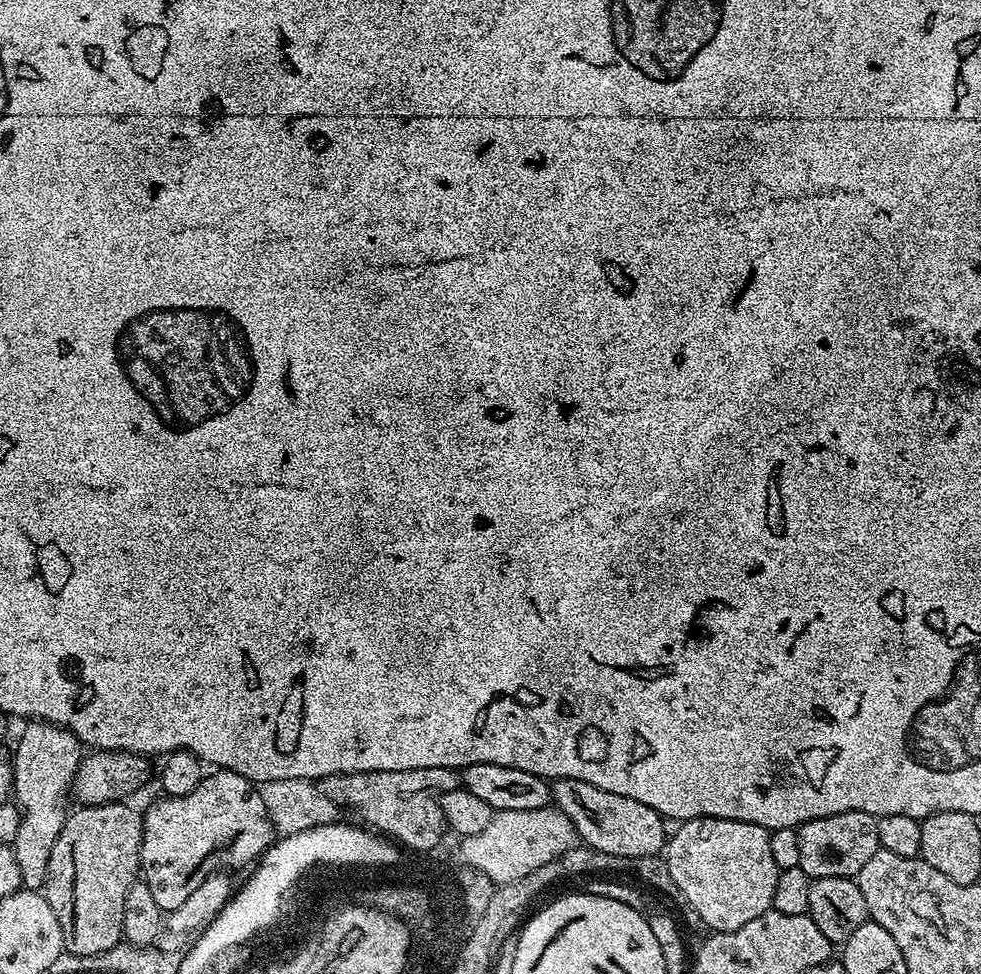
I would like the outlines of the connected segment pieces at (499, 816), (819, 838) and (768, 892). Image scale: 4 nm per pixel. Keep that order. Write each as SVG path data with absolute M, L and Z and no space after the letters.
M555 806L538 810L493 811L486 830L473 836L465 836L459 841L460 856L464 864L476 869L493 881L496 886L509 884L518 878L526 878L538 866L554 862L562 854L577 847L576 827L566 818L566 814Z
M839 812L833 816L823 816L800 825L798 829L799 868L809 878L838 878L850 876L855 878L874 858L881 848L878 842L877 817L869 812Z
M699 816L683 821L676 833L666 840L666 863L674 878L679 895L688 899L687 907L702 918L705 926L712 932L729 932L746 926L753 918L769 911L774 898L774 886L778 886L779 866L774 862L770 850L769 829L760 824L741 820L719 820L713 816Z

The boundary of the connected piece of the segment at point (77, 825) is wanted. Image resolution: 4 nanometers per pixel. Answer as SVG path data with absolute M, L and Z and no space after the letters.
M117 802L114 804L89 804L87 806L80 806L69 815L68 820L62 826L62 834L58 834L58 842L54 842L54 850L50 850L50 866L48 867L48 879L45 880L43 891L48 897L50 906L54 910L54 914L58 918L58 922L64 931L64 946L69 952L74 955L98 955L106 950L110 950L116 944L121 943L124 935L123 930L123 914L126 910L127 894L133 883L138 880L142 872L142 865L140 863L140 851L142 850L142 840L144 838L144 818L138 811L135 812L131 808L131 803Z

